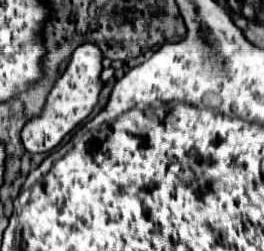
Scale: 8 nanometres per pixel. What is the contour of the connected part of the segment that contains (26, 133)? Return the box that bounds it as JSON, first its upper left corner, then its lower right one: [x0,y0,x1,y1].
[22,43,104,153]

